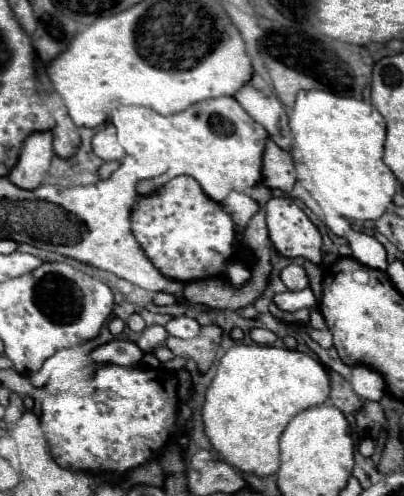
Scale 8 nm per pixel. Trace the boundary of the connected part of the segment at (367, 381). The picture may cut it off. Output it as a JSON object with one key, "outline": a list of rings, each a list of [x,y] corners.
{"outline":[[[357,365],[351,369],[351,385],[355,389],[355,393],[367,401],[379,401],[385,393],[385,383],[381,379],[381,375],[365,365]]]}

